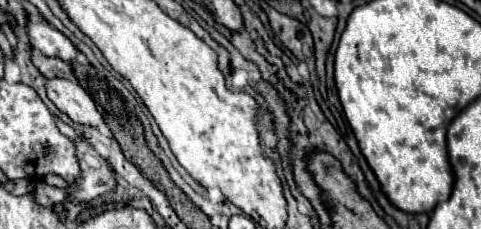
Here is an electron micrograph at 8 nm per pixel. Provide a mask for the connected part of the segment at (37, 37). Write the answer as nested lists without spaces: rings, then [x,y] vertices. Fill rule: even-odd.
[[[28,23],[28,33],[30,33],[30,43],[34,49],[44,53],[46,57],[60,57],[62,61],[72,63],[76,59],[78,49],[74,43],[60,33],[58,29],[42,23]]]

